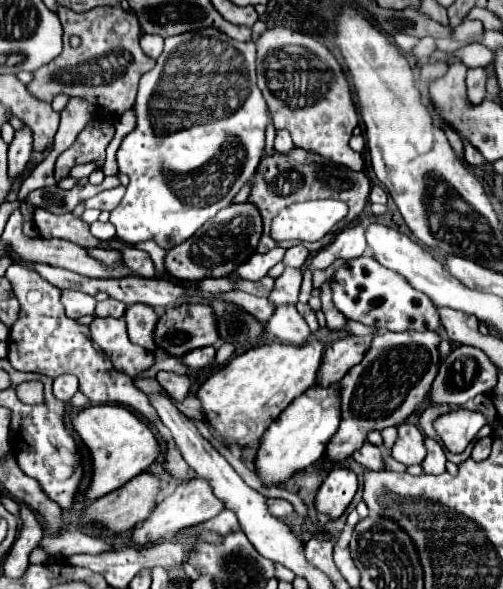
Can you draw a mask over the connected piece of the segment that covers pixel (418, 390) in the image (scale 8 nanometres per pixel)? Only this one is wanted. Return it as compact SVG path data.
M402 331L402 333L380 333L374 337L374 343L370 343L370 349L366 349L366 357L362 357L362 363L354 365L350 369L350 373L346 373L346 377L338 383L340 389L340 427L334 433L334 437L330 439L328 447L326 447L326 455L324 459L330 463L340 463L344 459L350 457L350 453L354 453L354 449L358 449L358 445L364 445L366 435L370 431L382 431L386 427L392 425L400 425L404 423L420 403L426 401L430 385L438 373L438 363L440 363L440 353L438 353L438 343L440 343L440 335L434 331Z

